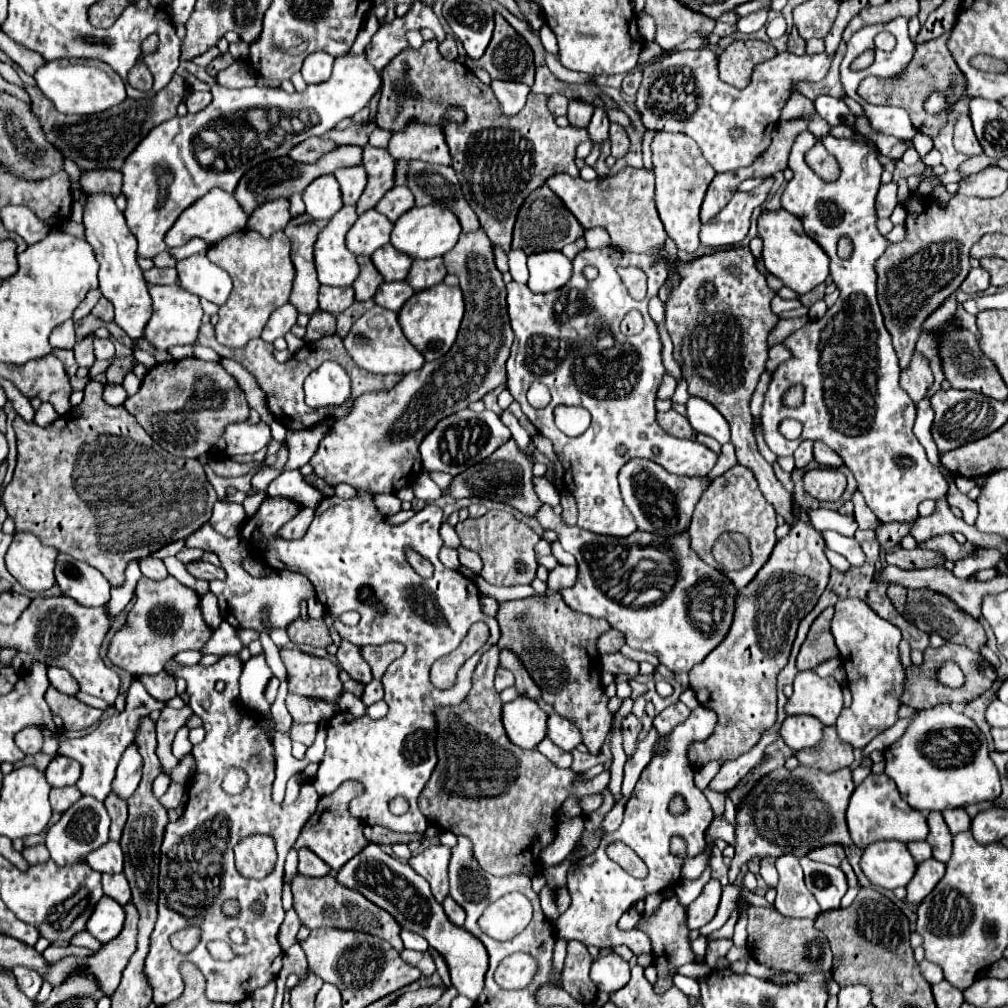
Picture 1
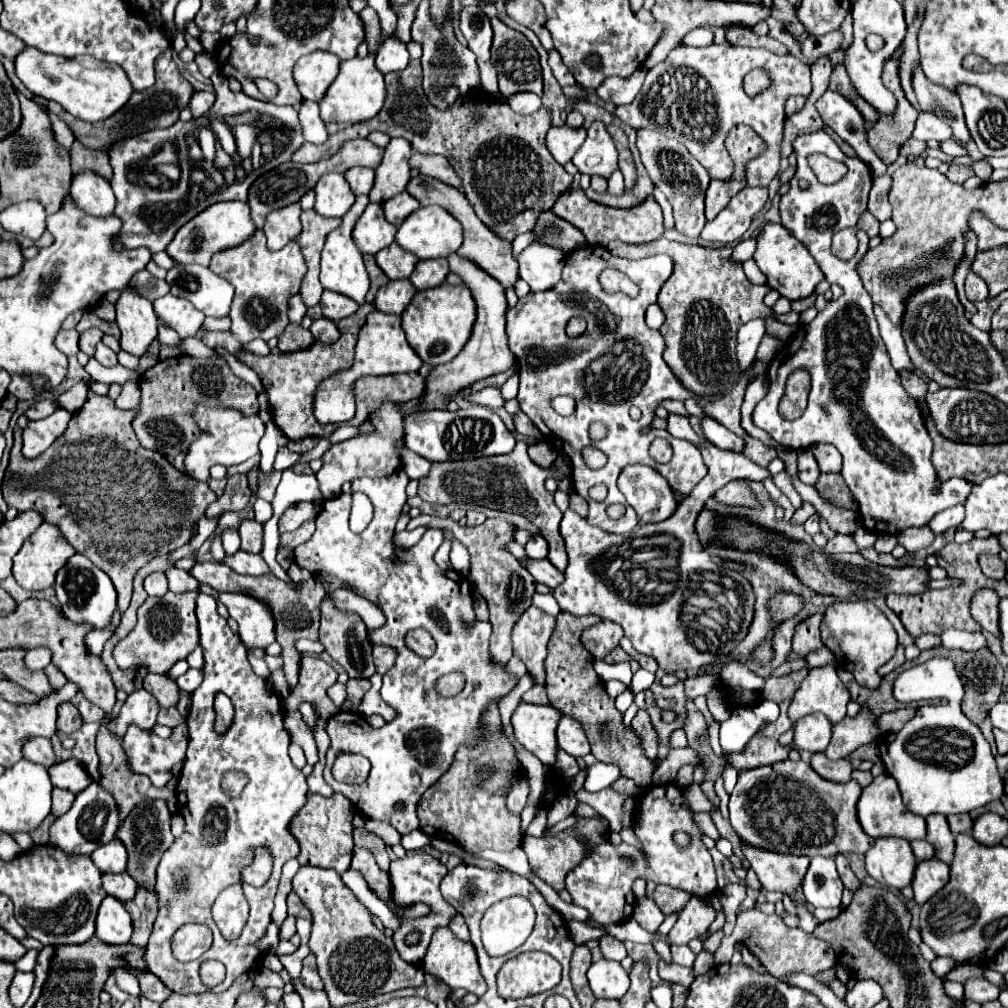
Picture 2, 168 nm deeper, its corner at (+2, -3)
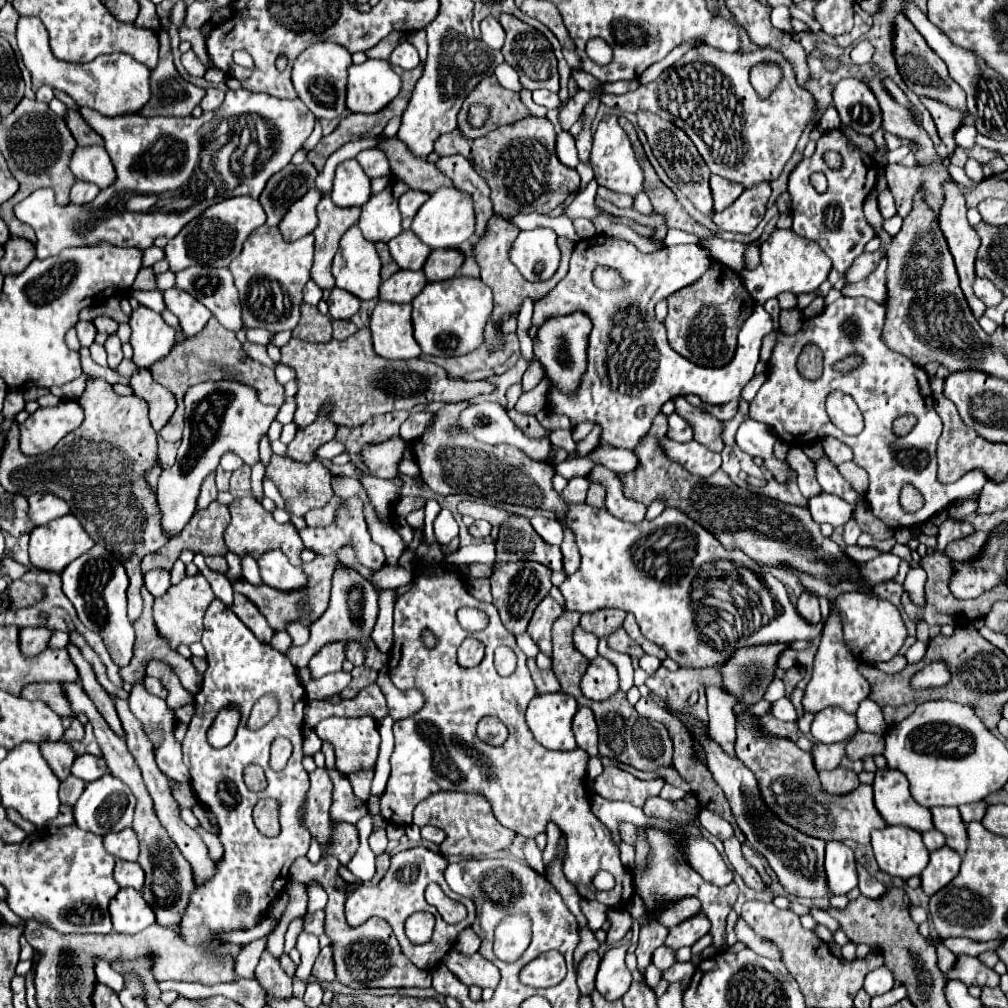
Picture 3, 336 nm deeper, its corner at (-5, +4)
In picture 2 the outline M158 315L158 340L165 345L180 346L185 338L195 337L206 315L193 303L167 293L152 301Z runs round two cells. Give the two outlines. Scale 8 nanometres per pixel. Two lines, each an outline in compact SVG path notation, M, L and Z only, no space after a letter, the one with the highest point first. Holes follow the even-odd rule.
M171 293L152 301L152 304L158 318L176 331L182 340L195 337L206 319L206 315L196 309L193 303Z
M158 318L158 338L161 344L169 346L180 346L182 341L176 331L171 330L161 318Z

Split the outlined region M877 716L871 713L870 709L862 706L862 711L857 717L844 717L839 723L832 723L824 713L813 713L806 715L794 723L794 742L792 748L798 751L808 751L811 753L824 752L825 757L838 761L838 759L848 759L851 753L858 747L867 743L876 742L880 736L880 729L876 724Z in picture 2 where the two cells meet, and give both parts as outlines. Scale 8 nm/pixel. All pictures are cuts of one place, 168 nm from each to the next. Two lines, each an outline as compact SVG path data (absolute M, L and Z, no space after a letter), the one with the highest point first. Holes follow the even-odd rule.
M862 706L857 717L844 717L832 727L831 742L825 749L825 757L838 761L848 759L858 747L876 742L880 736L880 729L876 724L877 716L870 709Z
M824 713L806 715L794 723L792 748L811 753L825 752L832 738L834 723Z

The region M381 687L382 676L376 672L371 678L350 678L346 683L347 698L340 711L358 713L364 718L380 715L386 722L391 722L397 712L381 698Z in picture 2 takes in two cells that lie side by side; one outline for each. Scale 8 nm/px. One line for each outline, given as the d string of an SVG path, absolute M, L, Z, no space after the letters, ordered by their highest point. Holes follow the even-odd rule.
M375 672L370 682L372 685L359 704L358 714L364 718L380 715L386 722L391 722L397 712L381 698L379 689L382 687L382 676Z
M350 678L346 683L347 698L341 705L340 711L358 713L359 704L371 685L370 678Z

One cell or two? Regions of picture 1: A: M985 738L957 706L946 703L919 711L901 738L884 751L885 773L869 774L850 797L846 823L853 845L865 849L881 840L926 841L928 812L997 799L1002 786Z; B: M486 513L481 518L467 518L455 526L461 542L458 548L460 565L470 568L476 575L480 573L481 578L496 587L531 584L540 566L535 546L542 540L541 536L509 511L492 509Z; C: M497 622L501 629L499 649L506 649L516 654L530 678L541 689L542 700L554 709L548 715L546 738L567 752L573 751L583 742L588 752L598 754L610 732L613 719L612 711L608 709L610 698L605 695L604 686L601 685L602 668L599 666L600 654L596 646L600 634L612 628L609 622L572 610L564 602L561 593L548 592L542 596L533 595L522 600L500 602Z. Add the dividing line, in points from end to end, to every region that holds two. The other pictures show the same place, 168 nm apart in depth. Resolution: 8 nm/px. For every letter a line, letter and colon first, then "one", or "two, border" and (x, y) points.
A: two, border (885, 773), (894, 782), (900, 796), (909, 805), (926, 814)
B: two, border (460, 545), (473, 549), (479, 555), (482, 561), (480, 573)
C: two, border (553, 711), (566, 718), (580, 731), (582, 741)

